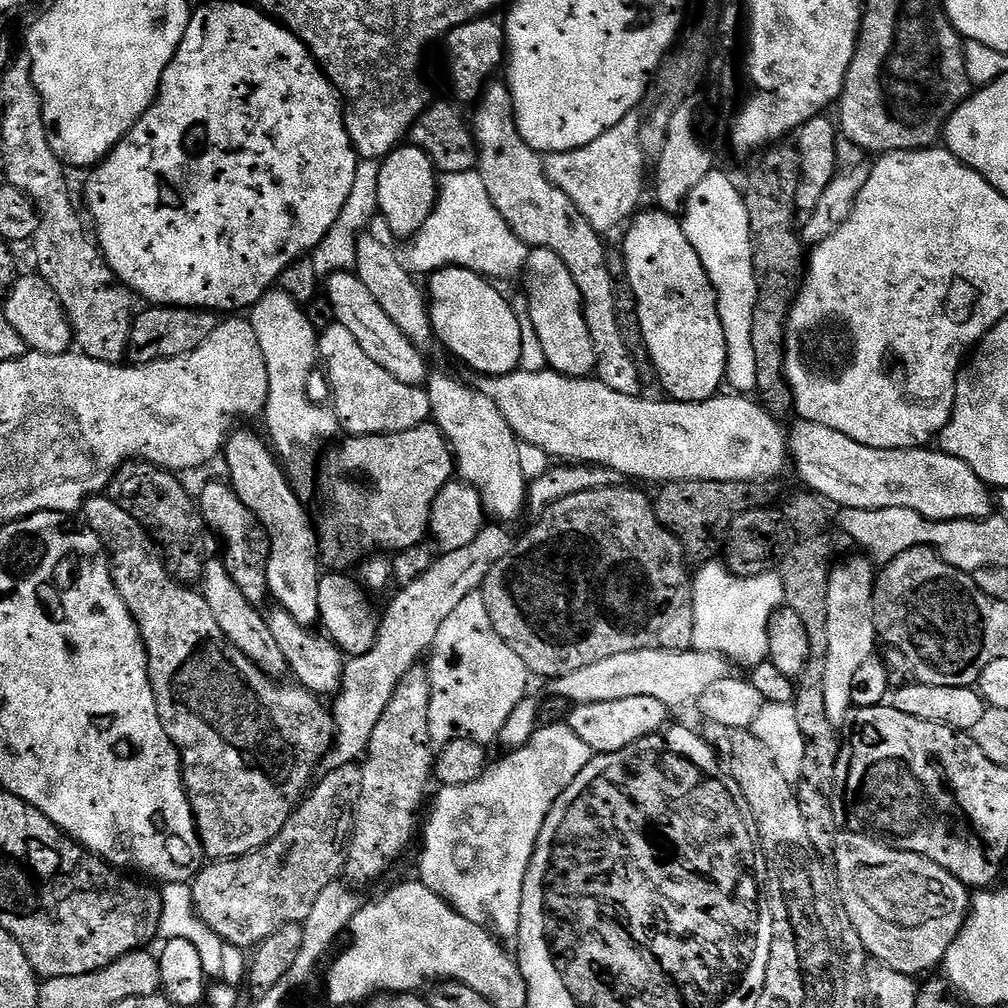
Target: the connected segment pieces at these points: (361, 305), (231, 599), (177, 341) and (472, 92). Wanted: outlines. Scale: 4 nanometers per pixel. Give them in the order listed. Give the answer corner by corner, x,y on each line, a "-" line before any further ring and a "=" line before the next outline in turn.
355,271
339,272
327,277
326,292
327,288
326,299
336,315
335,323
346,326
346,330
350,330
350,334
354,334
358,346
362,346
362,350
366,350
366,354
370,354
370,358
374,358
374,362
378,362
378,366
382,366
382,370
394,374
394,378
398,378
398,382
403,384
420,386
425,383
430,369
424,365
424,356
420,353
423,351
417,345
410,343
406,336
394,326
394,322
390,322
390,318
386,318
382,306
378,306
378,302
374,302
370,290
366,290
366,286
362,286
=
205,559
204,575
198,581
198,591
206,598
206,606
210,606
210,611
218,621
222,634
226,634
229,644
242,650
242,654
246,654
246,658
250,658
250,662
254,662
254,666
262,669
267,676
284,678
289,675
288,663
278,647
278,642
274,639
274,634
270,634
265,613
263,611
260,613
255,605
246,602
238,586
234,586
230,574
226,574
223,559
=
145,307
145,312
137,311
132,321
126,360
129,365
149,364
159,360
169,360
190,354
214,334
218,323
217,313
199,308
=
495,15
479,16
477,20
466,22
448,33
448,76
452,79
451,99
457,105
475,105
488,87
496,71
506,64
506,28
495,20

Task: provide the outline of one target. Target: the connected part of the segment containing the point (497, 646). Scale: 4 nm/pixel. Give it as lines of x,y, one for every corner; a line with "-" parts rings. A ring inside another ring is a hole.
483,591
466,594
461,604
451,612
450,618
442,622
438,638
434,638
427,660
426,667
432,691
430,738
433,745
443,746
451,740
472,740
475,744
488,746
491,745
491,740
499,741
500,731
506,726
510,714
514,714
517,706
529,695
530,673
522,658
518,658
518,654
514,654
510,646
506,646
498,630
494,630
494,622
490,622
490,614
486,611

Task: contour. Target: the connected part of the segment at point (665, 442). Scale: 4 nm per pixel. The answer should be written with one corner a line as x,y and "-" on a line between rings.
517,370
509,376
490,376
481,379
479,392
486,394
498,406
502,418
512,427
516,439
538,446
547,456
560,462
603,466
617,477
633,476
636,480
717,480
718,482
768,482
784,468
788,460
788,448
796,463
796,472
805,489
811,490
825,501
838,504
841,509
882,510
886,507
902,507
917,511
922,518
935,521
987,520
994,512
994,496
989,485
983,484
962,462
950,454
931,447
899,448
882,450
874,446
862,446
830,426
818,426
796,422
792,437
784,433
779,419
768,413
755,399
744,394
717,394
697,404
671,398
644,400
640,396
618,394
610,390
599,378
564,376
560,372
526,372

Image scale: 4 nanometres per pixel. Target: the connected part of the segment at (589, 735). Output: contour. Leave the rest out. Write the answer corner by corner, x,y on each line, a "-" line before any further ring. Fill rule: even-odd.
618,698
618,702
594,702
578,704
566,716
570,730
590,746
594,754
621,752
626,746
634,746
648,736
663,733
669,727
669,705
658,702
658,698

